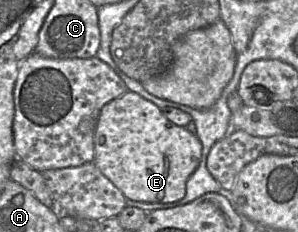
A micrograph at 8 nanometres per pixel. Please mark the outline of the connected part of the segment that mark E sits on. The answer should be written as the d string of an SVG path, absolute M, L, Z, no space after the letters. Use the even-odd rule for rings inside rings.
M127 91L101 109L94 134L94 163L123 193L126 199L145 203L172 203L182 200L186 183L199 166L202 144L185 127L169 121L152 102Z

